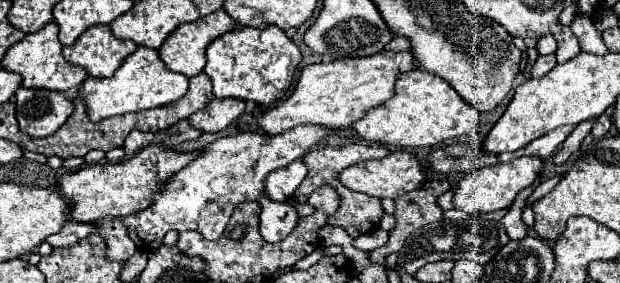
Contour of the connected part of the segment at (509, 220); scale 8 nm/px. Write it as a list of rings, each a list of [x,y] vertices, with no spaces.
[[[544,169],[541,170],[534,186],[522,190],[522,192],[516,196],[514,204],[510,206],[510,210],[508,210],[506,216],[502,218],[502,224],[504,224],[504,228],[506,228],[510,240],[524,240],[524,238],[528,236],[528,226],[520,220],[520,214],[522,214],[522,208],[524,208],[524,204],[526,204],[526,198],[528,198],[528,196],[533,193],[534,189],[542,182],[543,172]]]

